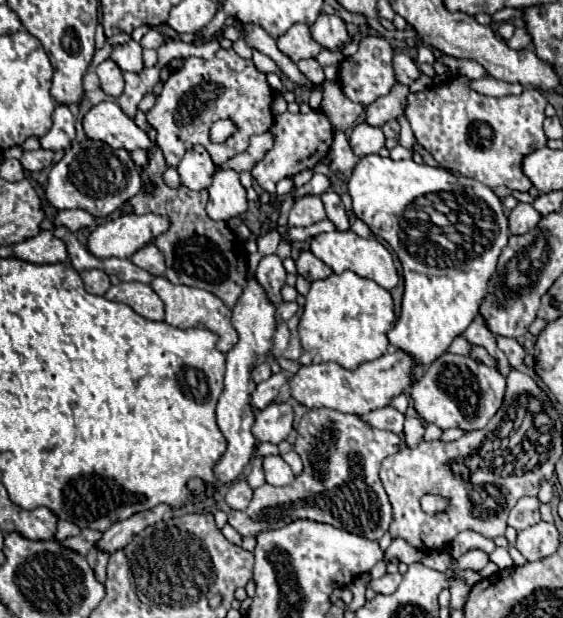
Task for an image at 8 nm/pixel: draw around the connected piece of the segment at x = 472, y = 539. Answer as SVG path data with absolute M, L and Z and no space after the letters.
M463 531L459 533L453 543L451 543L451 555L455 559L459 559L465 551L471 551L471 549L481 549L485 553L493 553L495 551L495 543L483 535L477 535L475 531Z

